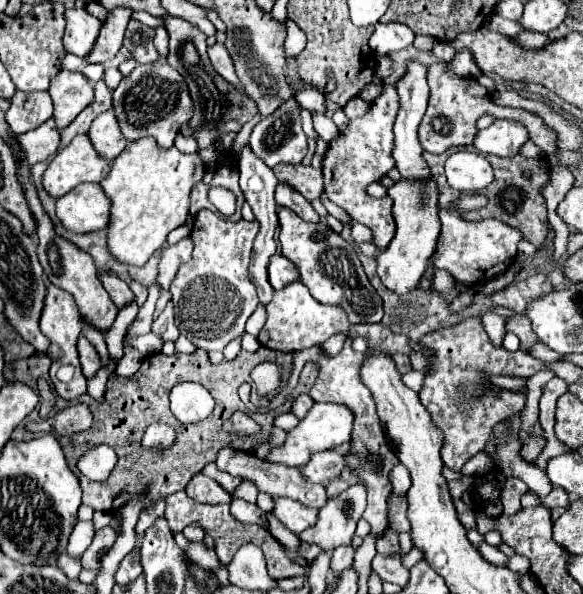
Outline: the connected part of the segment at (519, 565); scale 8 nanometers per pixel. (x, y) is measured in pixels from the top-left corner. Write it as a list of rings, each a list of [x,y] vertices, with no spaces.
[[[514,554],[512,558],[510,558],[510,562],[508,562],[508,568],[510,570],[516,570],[516,572],[530,572],[530,562],[528,562],[528,558],[524,558],[524,556],[518,556],[518,554]]]

